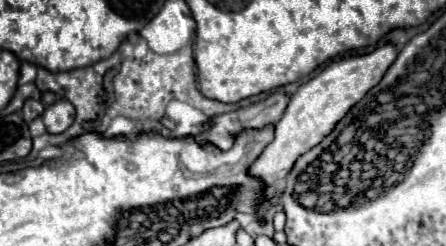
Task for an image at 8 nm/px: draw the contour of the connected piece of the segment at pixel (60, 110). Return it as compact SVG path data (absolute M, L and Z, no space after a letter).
M58 99L46 107L42 121L48 133L62 133L74 123L74 105L68 99Z

